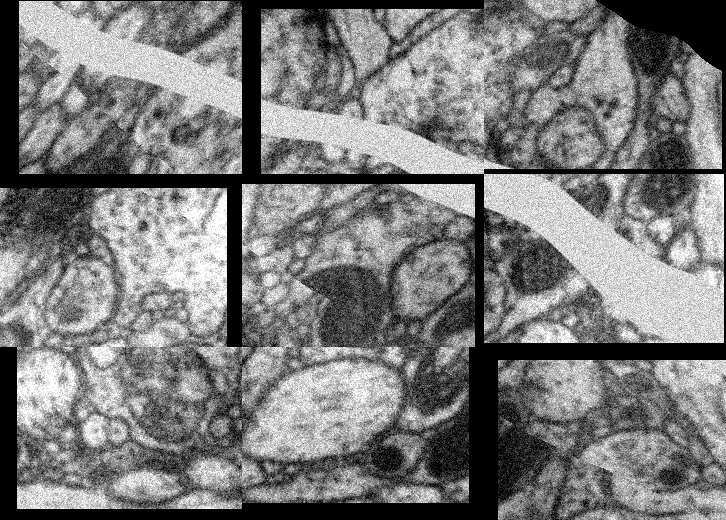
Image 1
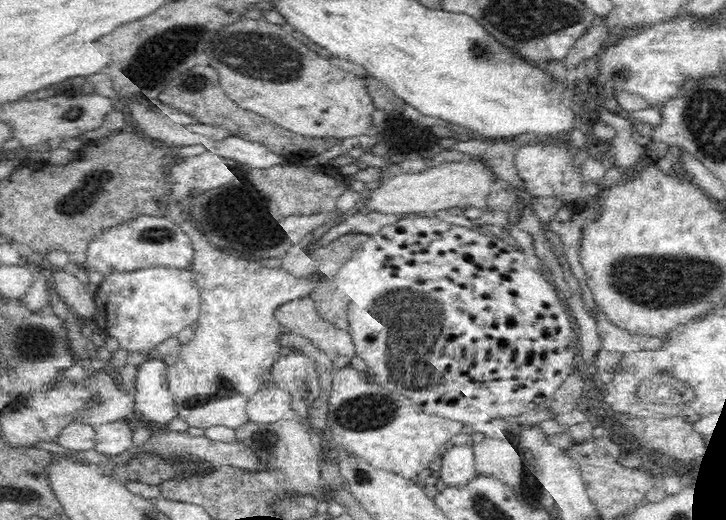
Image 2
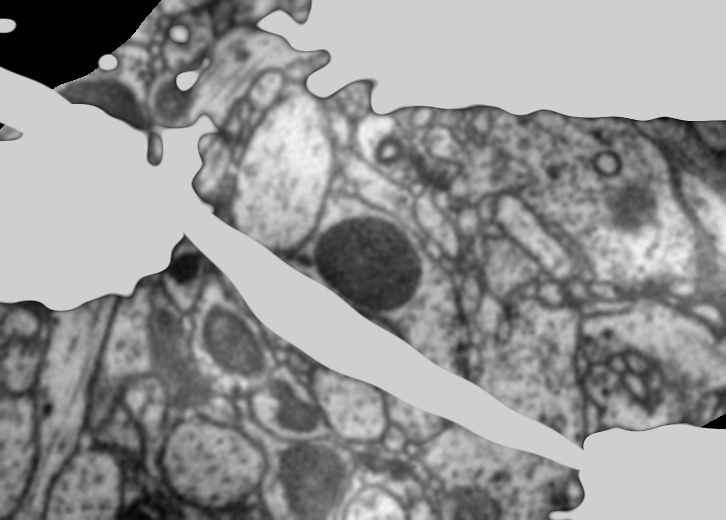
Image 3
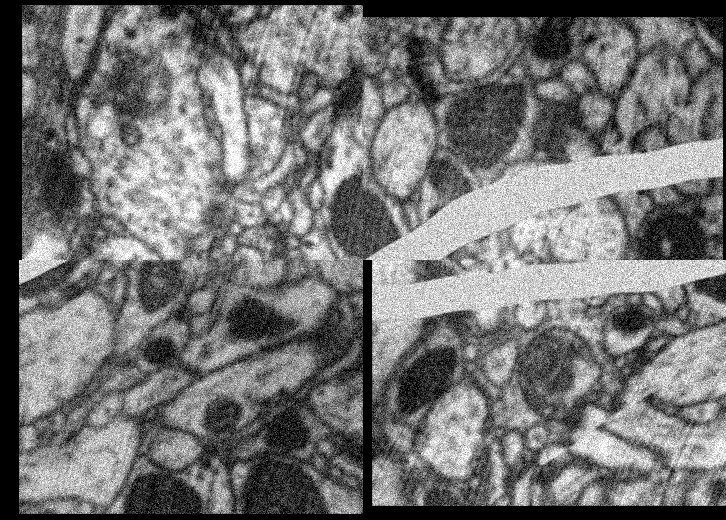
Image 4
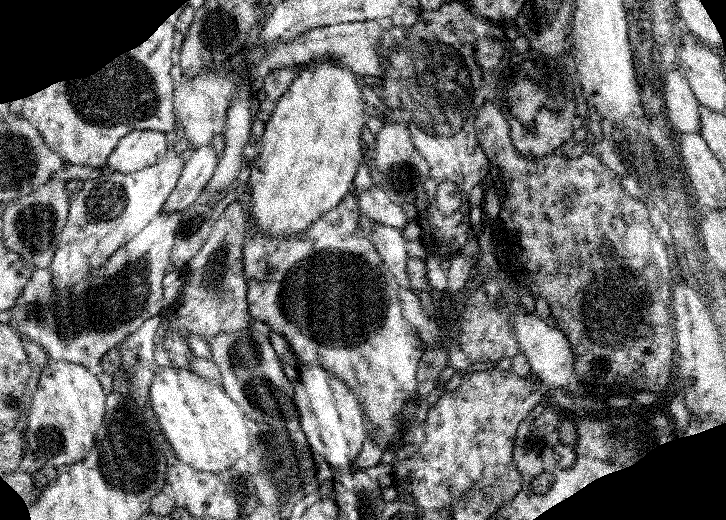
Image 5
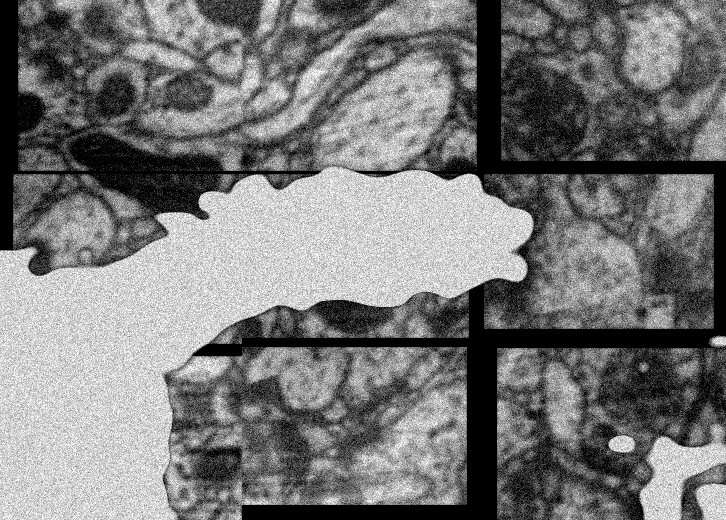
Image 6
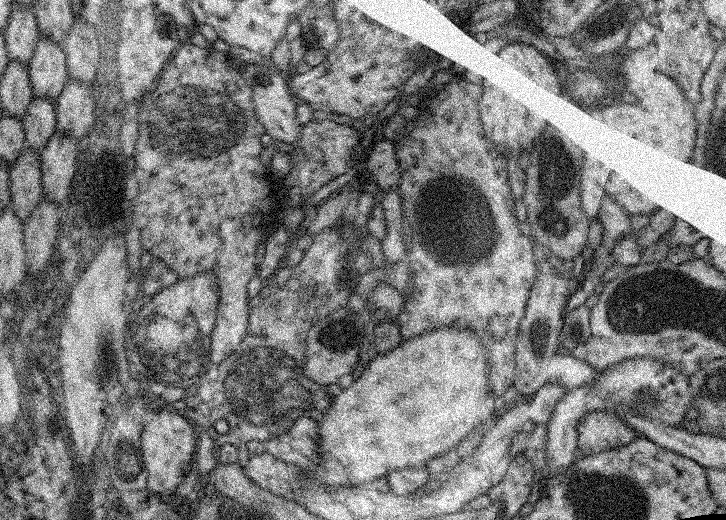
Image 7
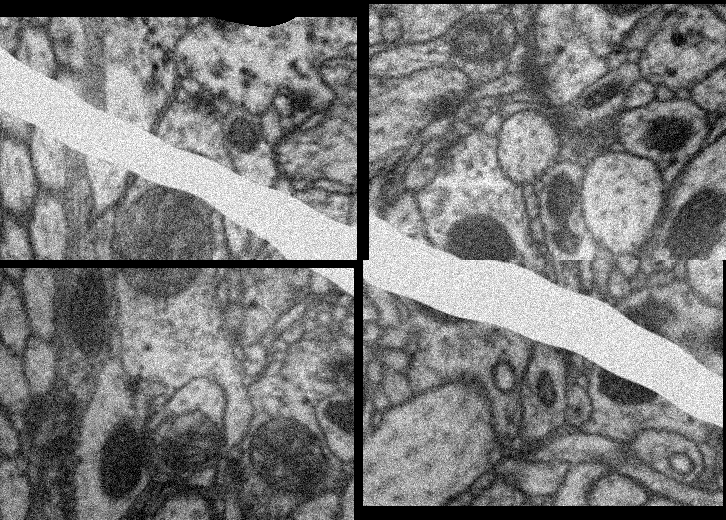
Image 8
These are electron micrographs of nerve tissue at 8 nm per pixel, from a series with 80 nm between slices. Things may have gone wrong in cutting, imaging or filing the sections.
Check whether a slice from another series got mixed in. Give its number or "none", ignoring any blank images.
2

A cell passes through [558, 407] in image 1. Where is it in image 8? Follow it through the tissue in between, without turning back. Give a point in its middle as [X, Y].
[623, 198]

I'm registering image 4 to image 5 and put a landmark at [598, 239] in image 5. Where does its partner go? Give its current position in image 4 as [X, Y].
[133, 147]

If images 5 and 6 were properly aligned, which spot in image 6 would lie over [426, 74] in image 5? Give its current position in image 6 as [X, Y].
[543, 100]

